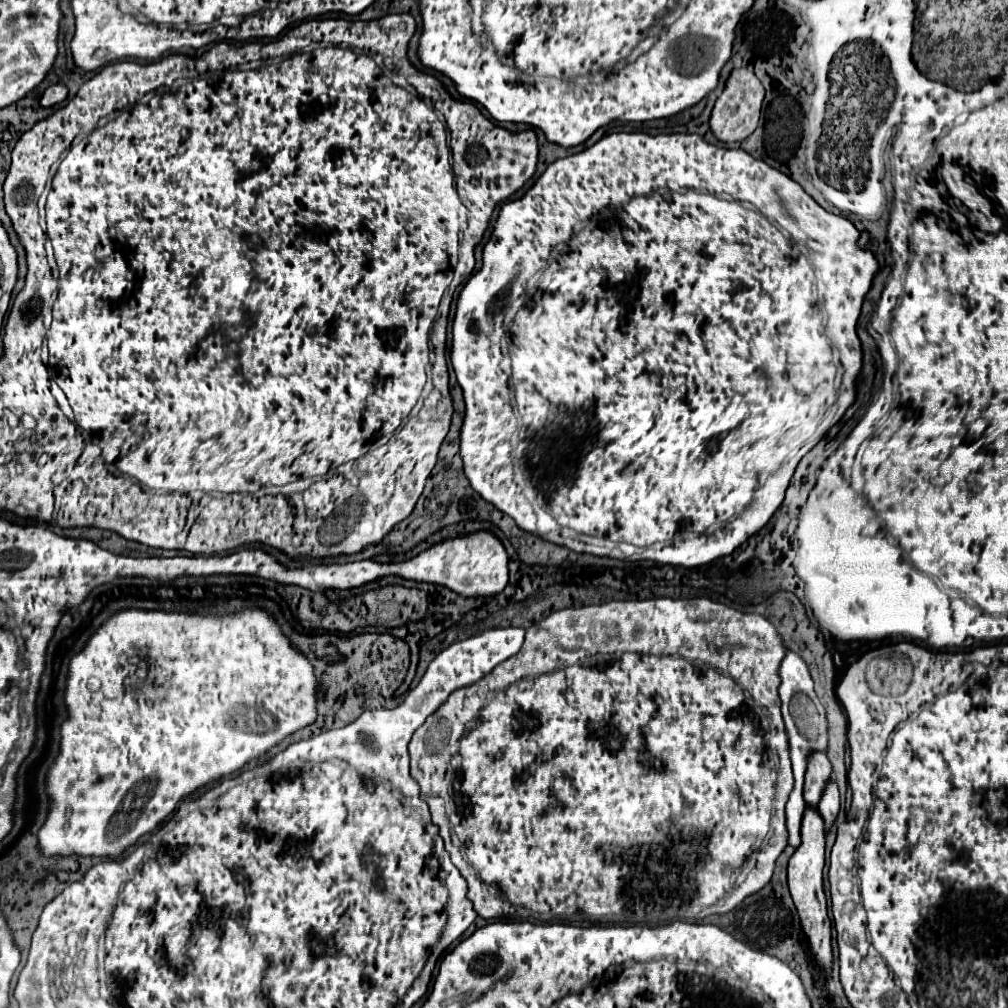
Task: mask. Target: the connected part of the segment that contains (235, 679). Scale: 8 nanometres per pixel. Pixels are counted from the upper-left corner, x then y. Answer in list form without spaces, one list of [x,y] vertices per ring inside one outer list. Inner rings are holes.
[[[245,609],[235,615],[217,617],[217,615],[187,615],[187,613],[163,613],[163,611],[123,611],[105,621],[105,625],[91,637],[89,645],[73,656],[69,663],[65,703],[69,709],[69,719],[61,725],[61,753],[47,773],[47,793],[51,797],[51,811],[47,823],[39,829],[39,849],[43,855],[119,855],[129,845],[133,845],[141,835],[151,833],[169,813],[175,811],[183,795],[193,793],[201,785],[207,785],[213,779],[229,775],[241,769],[249,759],[269,751],[279,745],[287,735],[311,725],[317,717],[317,679],[313,675],[313,665],[303,653],[291,649],[287,637],[281,633],[275,619],[263,609]]]

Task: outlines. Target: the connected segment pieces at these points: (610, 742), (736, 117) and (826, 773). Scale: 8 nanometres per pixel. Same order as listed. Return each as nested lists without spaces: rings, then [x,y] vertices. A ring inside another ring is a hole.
[[[707,597],[612,600],[551,613],[547,619],[527,629],[525,643],[519,649],[519,653],[503,661],[503,665],[497,665],[495,673],[489,673],[487,677],[483,677],[483,681],[477,681],[475,685],[455,689],[455,693],[451,693],[451,697],[437,709],[437,713],[431,713],[431,717],[427,717],[427,721],[413,733],[409,743],[411,775],[417,779],[421,787],[421,799],[429,803],[433,823],[441,829],[445,849],[451,853],[451,861],[455,863],[455,867],[461,871],[461,875],[469,885],[469,899],[473,907],[477,907],[479,917],[483,919],[503,917],[509,915],[509,905],[515,905],[533,913],[551,913],[551,915],[573,915],[573,913],[597,915],[597,917],[619,915],[619,917],[639,917],[649,921],[651,919],[661,919],[661,921],[703,919],[713,913],[729,913],[745,897],[763,889],[773,877],[777,857],[787,847],[785,803],[793,789],[789,745],[787,745],[785,725],[781,719],[781,701],[777,693],[779,661],[783,661],[785,651],[787,647],[783,643],[783,637],[765,617],[755,613],[739,613]],[[597,653],[613,653],[613,657],[589,657]],[[643,653],[671,655],[671,657],[643,657]],[[453,697],[481,697],[481,699],[477,699],[477,705],[475,701],[461,703],[461,709],[453,711]]]
[[[735,69],[729,75],[725,91],[715,101],[715,107],[713,107],[713,113],[711,113],[709,123],[711,123],[713,135],[719,141],[723,141],[723,143],[735,143],[735,141],[747,139],[757,129],[763,97],[765,97],[765,89],[763,89],[761,81],[753,75],[753,71],[749,71],[749,69]]]
[[[813,753],[809,767],[807,767],[807,775],[805,775],[805,803],[809,807],[817,807],[819,803],[819,795],[823,795],[823,789],[827,787],[827,781],[831,781],[831,763],[827,759],[827,755],[823,753]]]

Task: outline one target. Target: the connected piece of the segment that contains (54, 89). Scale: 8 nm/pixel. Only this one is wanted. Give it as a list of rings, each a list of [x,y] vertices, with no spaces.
[[[51,85],[43,91],[43,95],[39,99],[39,105],[41,107],[53,107],[53,105],[61,103],[65,97],[67,97],[67,87],[65,85]]]

